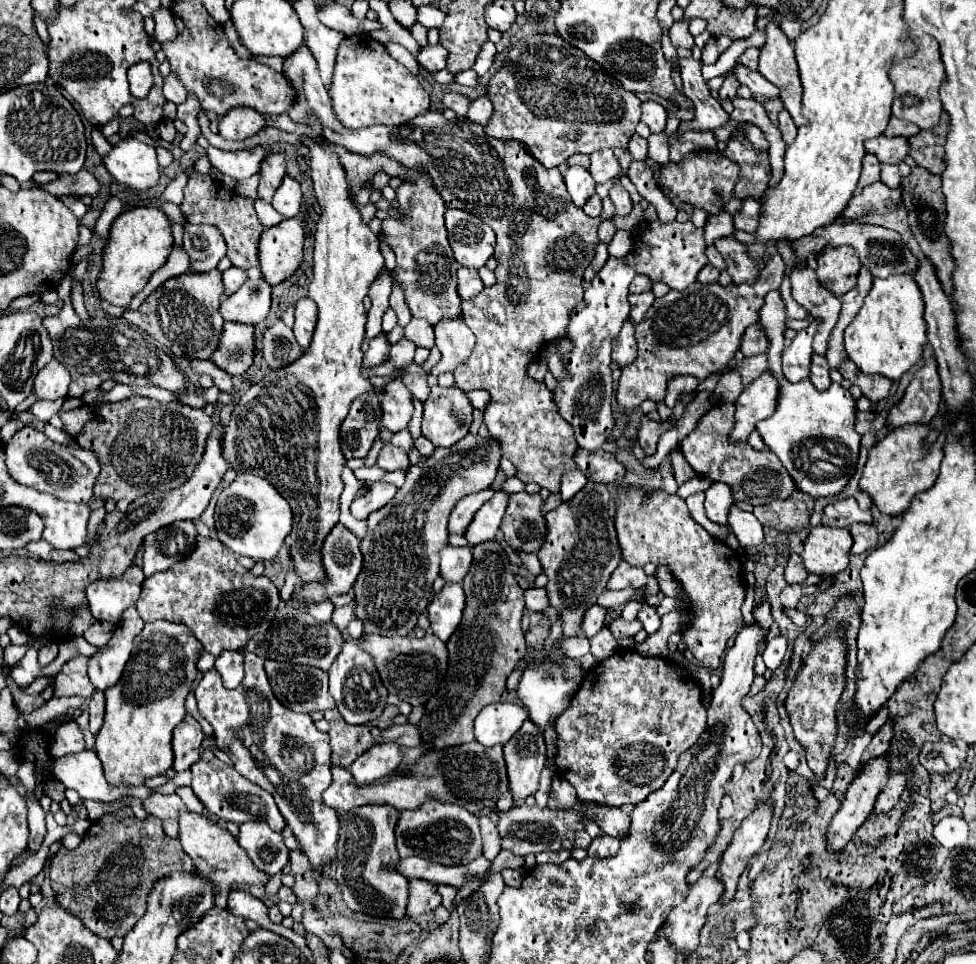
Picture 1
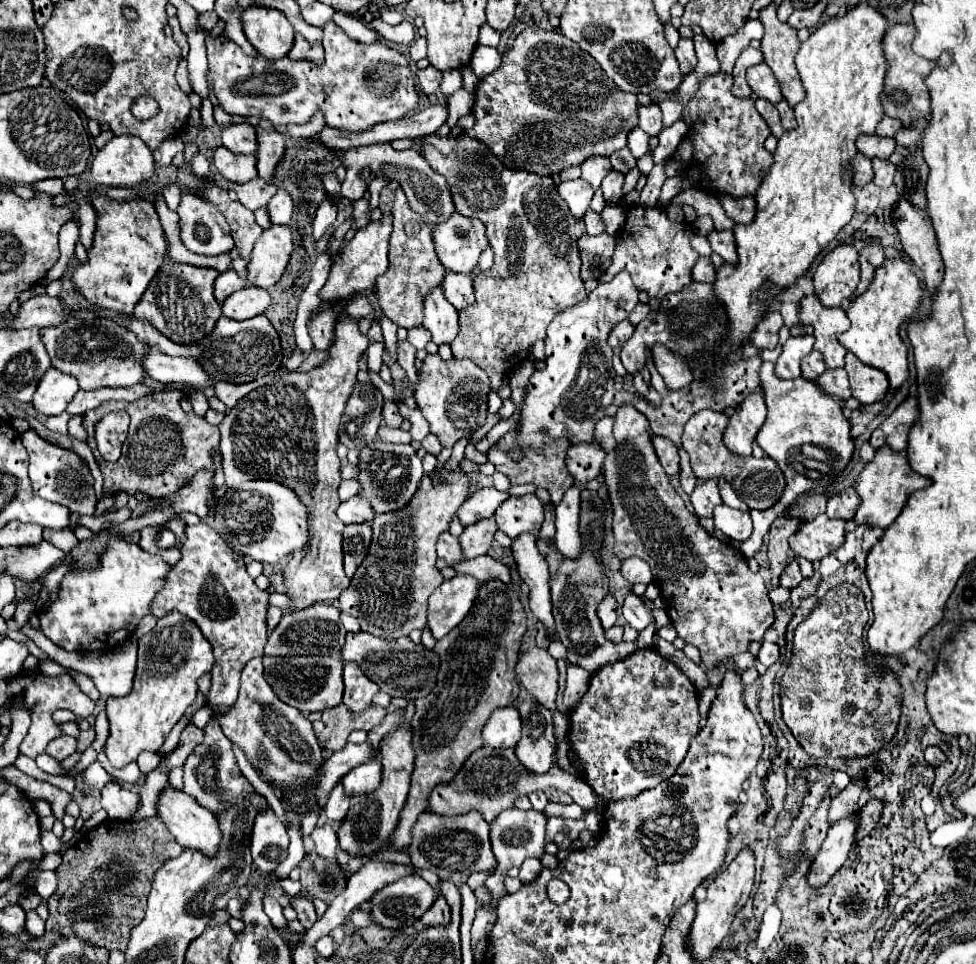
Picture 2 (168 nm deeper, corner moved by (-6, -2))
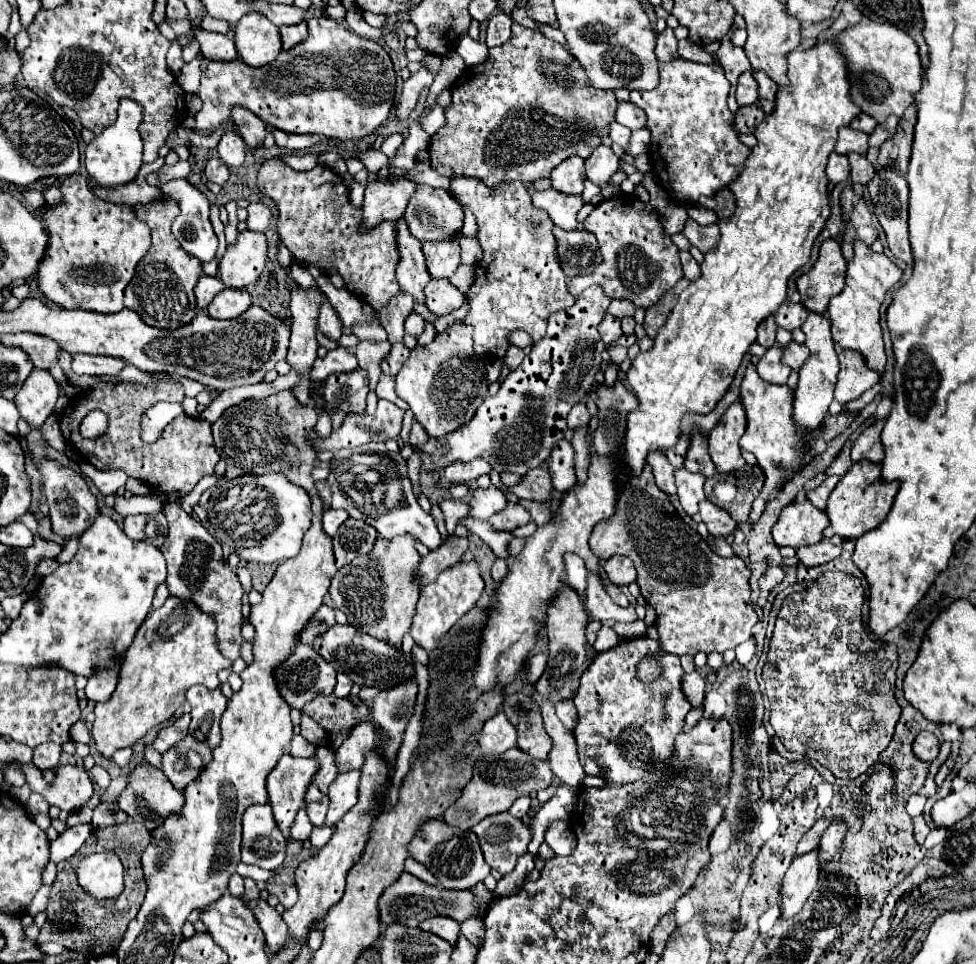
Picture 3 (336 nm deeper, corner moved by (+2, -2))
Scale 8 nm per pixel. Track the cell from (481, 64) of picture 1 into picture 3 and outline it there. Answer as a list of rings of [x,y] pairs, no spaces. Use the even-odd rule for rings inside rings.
[[[460,35],[460,39],[456,41],[456,53],[464,59],[464,63],[468,67],[472,67],[472,65],[486,61],[488,47],[484,43],[474,41],[470,35]]]

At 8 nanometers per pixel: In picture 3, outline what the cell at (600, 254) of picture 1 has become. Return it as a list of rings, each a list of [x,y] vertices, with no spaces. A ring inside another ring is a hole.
[[[554,227],[554,237],[558,243],[558,261],[562,265],[562,271],[566,277],[574,275],[590,275],[594,267],[602,261],[602,255],[598,251],[598,241],[588,231],[564,231],[560,227]]]

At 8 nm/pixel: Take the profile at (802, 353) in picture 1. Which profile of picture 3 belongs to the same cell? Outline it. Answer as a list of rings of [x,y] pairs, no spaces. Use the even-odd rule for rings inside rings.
[[[778,345],[770,347],[764,357],[758,361],[756,365],[758,369],[758,375],[768,381],[768,383],[774,383],[774,385],[784,385],[788,381],[788,375],[790,375],[790,367],[786,367],[782,363],[782,349]]]

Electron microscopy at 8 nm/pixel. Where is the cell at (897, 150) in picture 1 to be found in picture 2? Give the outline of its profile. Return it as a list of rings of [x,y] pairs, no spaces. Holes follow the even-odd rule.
[[[862,135],[856,141],[856,147],[860,153],[864,153],[868,159],[890,159],[890,155],[896,151],[896,141],[890,137],[868,137]]]

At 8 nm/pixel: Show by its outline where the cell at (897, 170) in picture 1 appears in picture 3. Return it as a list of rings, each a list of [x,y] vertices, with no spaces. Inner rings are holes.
[[[848,153],[846,157],[850,159],[850,179],[852,179],[852,183],[864,187],[874,175],[874,165],[864,155],[858,155],[858,153]]]

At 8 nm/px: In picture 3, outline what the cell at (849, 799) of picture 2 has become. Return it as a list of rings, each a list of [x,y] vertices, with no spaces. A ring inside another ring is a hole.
[[[818,819],[818,823],[802,837],[802,841],[798,843],[798,851],[796,851],[796,857],[800,857],[800,855],[804,855],[806,851],[814,851],[816,849],[816,845],[818,845],[818,841],[820,841],[820,835],[824,833],[824,829],[830,825],[830,819]]]

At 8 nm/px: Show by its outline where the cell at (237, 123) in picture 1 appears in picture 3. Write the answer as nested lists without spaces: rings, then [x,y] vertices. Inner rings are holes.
[[[226,133],[218,143],[218,155],[228,167],[240,167],[246,157],[246,143],[238,133]]]

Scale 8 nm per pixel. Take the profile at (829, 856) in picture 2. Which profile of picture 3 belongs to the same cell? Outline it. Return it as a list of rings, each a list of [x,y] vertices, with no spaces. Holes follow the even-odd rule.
[[[810,851],[792,861],[780,887],[782,919],[790,919],[802,911],[802,905],[806,903],[808,895],[816,889],[818,875],[820,875],[818,851]]]

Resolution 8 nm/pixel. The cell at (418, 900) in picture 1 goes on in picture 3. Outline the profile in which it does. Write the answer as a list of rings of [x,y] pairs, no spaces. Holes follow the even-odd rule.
[[[432,917],[432,919],[426,919],[424,923],[420,923],[420,929],[442,937],[452,947],[456,945],[456,941],[460,937],[460,925],[454,919],[450,919],[450,917]]]

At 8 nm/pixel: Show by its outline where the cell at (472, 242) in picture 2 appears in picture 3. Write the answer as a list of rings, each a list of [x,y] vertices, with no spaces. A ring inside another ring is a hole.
[[[460,237],[444,239],[444,241],[426,241],[422,245],[426,267],[432,279],[450,279],[460,265]]]

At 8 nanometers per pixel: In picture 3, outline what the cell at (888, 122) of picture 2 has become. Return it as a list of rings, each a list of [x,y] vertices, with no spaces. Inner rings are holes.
[[[860,113],[856,119],[852,119],[852,123],[850,123],[850,127],[852,129],[858,129],[858,131],[864,131],[864,133],[872,133],[874,129],[876,129],[876,119],[872,119],[870,115],[866,115],[866,113]]]

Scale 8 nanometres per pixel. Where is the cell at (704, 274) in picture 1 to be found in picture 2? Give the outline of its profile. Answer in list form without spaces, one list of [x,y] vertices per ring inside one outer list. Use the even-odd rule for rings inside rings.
[[[700,257],[692,269],[692,279],[700,281],[700,283],[712,283],[714,277],[716,277],[716,269],[714,269],[710,257]]]

